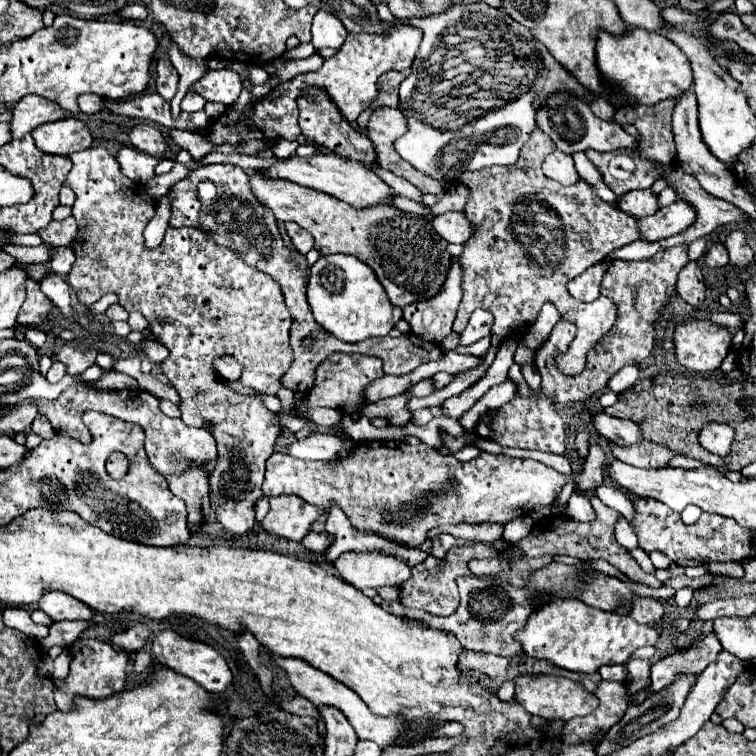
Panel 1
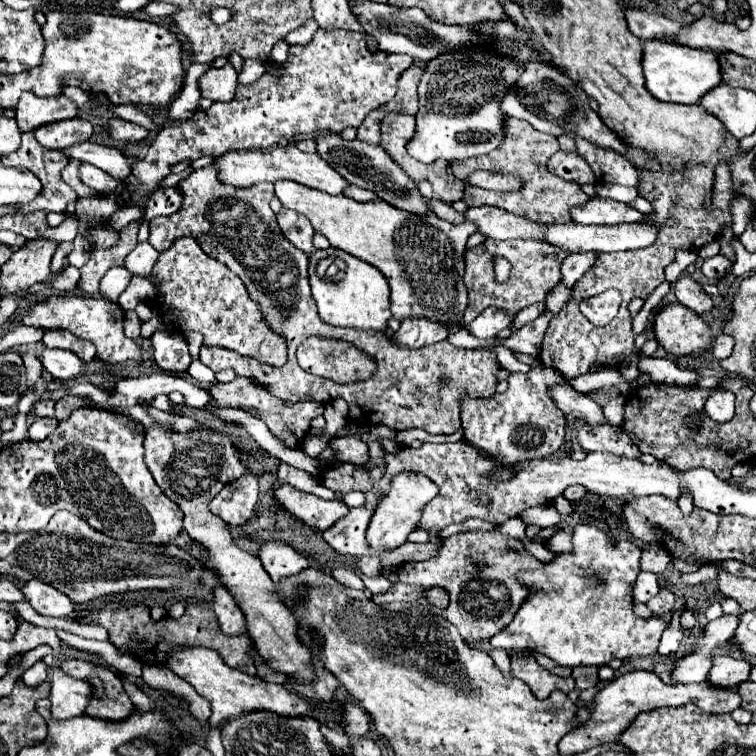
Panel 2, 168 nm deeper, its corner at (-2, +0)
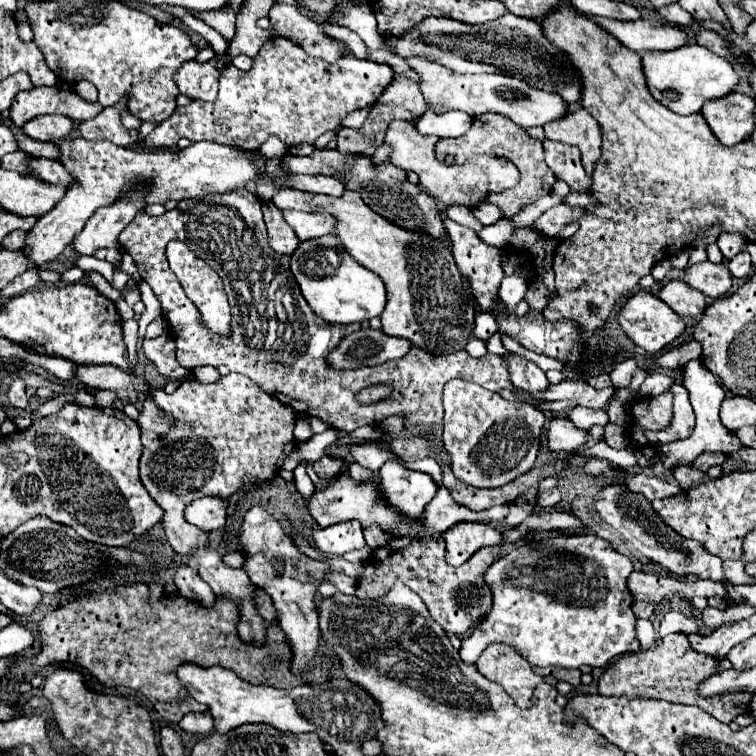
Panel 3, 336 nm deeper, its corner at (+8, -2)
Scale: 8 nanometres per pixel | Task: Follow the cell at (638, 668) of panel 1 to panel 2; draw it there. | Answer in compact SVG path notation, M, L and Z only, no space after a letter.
M630 671L614 681L610 681L604 689L596 693L596 699L592 703L576 701L578 707L584 707L590 711L590 719L584 723L584 727L570 731L560 741L560 751L564 755L576 755L590 747L600 747L610 741L616 741L618 735L628 727L628 723L640 713L640 711L652 711L658 707L678 707L687 703L694 703L700 709L708 713L732 713L740 707L740 695L736 687L730 687L724 691L724 687L708 687L708 683L694 683L694 685L664 685L652 671Z

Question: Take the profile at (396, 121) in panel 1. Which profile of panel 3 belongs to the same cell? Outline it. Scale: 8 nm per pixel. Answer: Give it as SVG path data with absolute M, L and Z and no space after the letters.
M392 121L388 125L384 143L392 147L390 163L398 165L404 171L414 171L420 177L420 185L442 205L466 205L474 207L478 205L488 193L500 193L504 189L512 189L520 181L520 173L510 161L498 159L498 157L474 157L466 161L464 165L442 165L434 157L434 145L436 137L424 137L416 131L416 127L410 121Z

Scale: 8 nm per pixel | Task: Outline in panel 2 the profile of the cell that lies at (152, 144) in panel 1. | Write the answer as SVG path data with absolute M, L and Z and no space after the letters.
M114 117L114 119L110 119L108 121L108 133L110 133L110 137L112 139L118 139L118 141L128 141L128 143L136 143L136 141L142 141L142 139L146 139L146 135L148 135L148 131L144 129L144 127L140 127L140 125L136 125L136 123L130 123L130 121L124 121L124 119L118 119L118 117Z

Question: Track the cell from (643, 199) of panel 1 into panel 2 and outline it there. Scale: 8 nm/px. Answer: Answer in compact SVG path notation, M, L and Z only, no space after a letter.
M590 199L580 207L572 207L572 223L580 225L620 225L638 223L642 219L642 213L612 199Z

